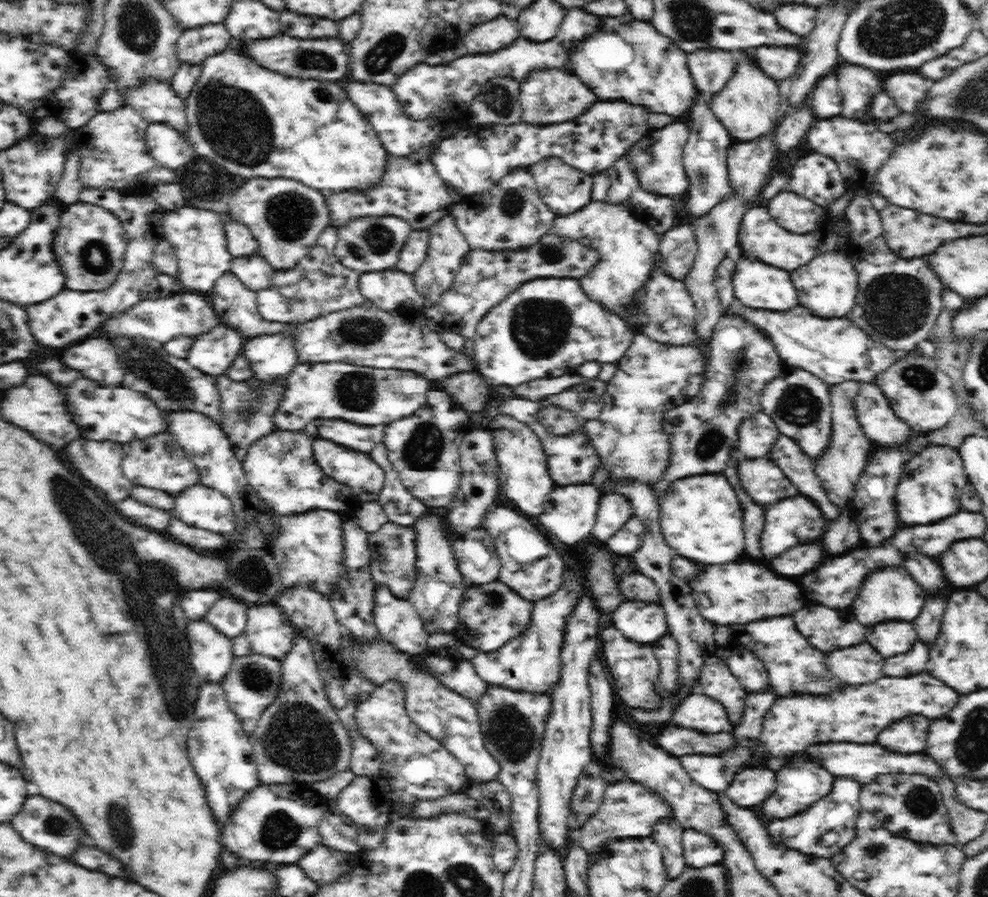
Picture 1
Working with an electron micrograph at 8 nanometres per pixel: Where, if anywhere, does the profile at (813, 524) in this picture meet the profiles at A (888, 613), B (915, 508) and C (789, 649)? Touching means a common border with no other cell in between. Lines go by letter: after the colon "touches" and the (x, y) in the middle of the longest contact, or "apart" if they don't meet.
A: apart
B: apart
C: apart

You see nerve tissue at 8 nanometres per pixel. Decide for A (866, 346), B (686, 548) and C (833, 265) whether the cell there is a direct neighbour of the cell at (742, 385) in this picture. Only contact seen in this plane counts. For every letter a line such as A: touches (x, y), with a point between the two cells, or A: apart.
A: touches (760, 332)
B: touches (692, 475)
C: apart

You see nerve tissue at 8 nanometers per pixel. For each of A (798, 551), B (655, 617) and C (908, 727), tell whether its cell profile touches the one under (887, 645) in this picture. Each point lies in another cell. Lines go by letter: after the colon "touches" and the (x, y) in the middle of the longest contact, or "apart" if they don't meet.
A: apart
B: apart
C: apart

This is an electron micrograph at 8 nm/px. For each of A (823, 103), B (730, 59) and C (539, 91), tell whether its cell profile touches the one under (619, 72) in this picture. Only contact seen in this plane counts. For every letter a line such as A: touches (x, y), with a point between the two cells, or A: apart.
A: apart
B: touches (690, 73)
C: touches (585, 83)

